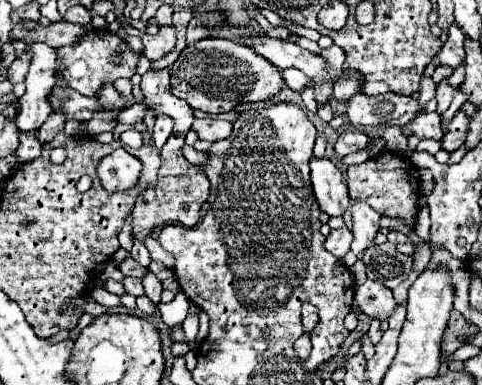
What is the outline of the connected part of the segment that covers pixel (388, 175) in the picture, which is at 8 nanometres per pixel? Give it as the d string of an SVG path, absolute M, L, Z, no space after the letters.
M386 150L386 152L380 152L374 158L358 164L358 166L350 166L346 170L346 176L348 176L346 184L348 184L348 190L350 190L352 204L354 202L366 202L376 212L390 216L390 218L396 218L396 220L404 222L406 226L410 226L412 230L416 228L420 174L408 158Z

